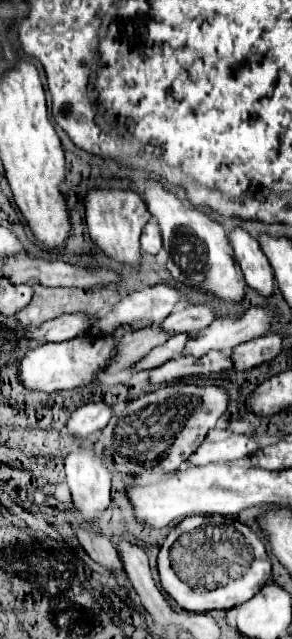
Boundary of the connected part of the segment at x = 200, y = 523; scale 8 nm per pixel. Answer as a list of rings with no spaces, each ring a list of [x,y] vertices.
[[[187,516],[181,520],[165,538],[157,556],[159,582],[163,592],[173,598],[187,612],[209,612],[209,610],[227,610],[237,604],[243,604],[255,596],[265,582],[271,578],[271,562],[265,550],[263,540],[245,524],[231,516]]]

